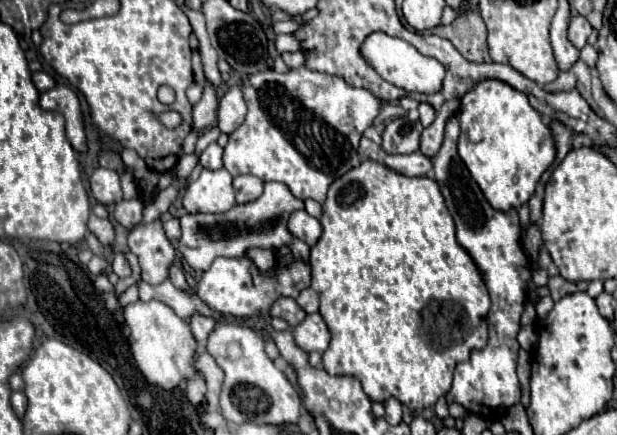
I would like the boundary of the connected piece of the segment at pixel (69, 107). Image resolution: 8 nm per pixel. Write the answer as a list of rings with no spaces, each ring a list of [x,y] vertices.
[[[57,84],[55,88],[43,92],[41,94],[41,108],[61,112],[65,116],[67,138],[69,138],[71,146],[77,152],[87,152],[87,138],[85,138],[81,106],[79,106],[79,100],[77,100],[75,92],[69,86]]]

